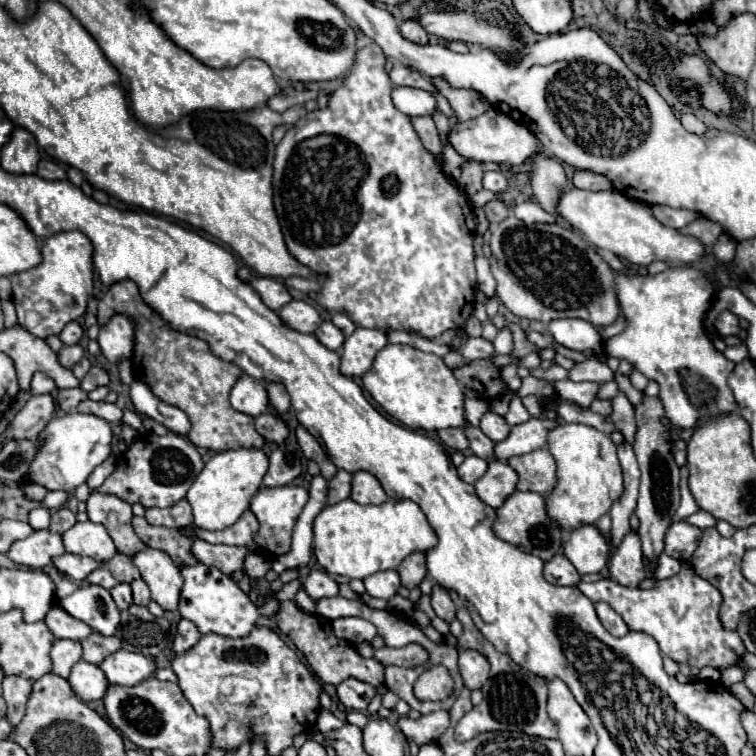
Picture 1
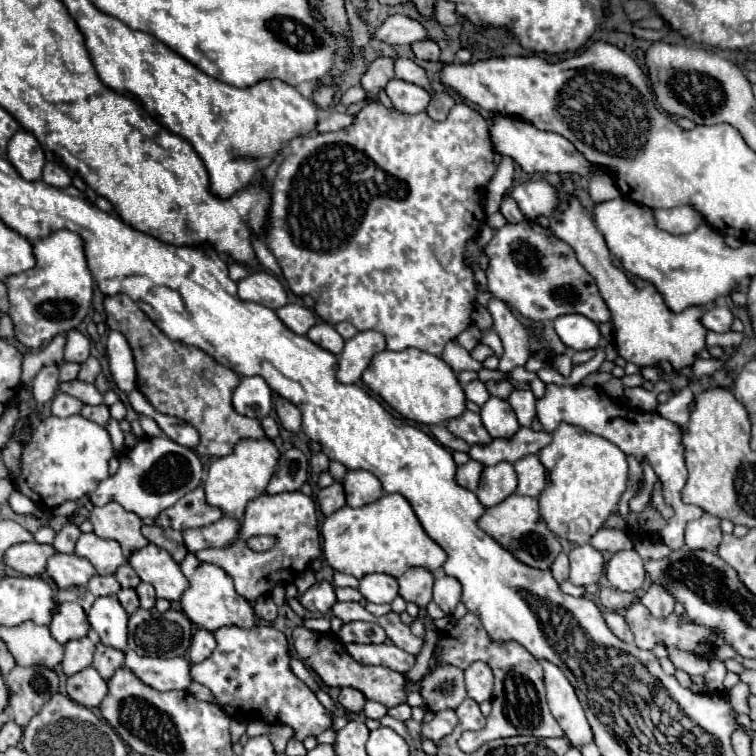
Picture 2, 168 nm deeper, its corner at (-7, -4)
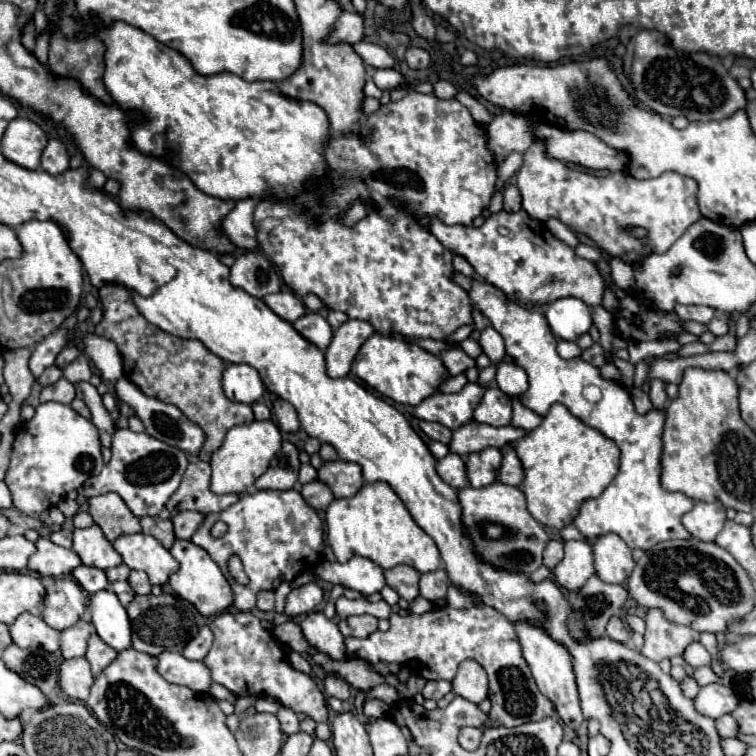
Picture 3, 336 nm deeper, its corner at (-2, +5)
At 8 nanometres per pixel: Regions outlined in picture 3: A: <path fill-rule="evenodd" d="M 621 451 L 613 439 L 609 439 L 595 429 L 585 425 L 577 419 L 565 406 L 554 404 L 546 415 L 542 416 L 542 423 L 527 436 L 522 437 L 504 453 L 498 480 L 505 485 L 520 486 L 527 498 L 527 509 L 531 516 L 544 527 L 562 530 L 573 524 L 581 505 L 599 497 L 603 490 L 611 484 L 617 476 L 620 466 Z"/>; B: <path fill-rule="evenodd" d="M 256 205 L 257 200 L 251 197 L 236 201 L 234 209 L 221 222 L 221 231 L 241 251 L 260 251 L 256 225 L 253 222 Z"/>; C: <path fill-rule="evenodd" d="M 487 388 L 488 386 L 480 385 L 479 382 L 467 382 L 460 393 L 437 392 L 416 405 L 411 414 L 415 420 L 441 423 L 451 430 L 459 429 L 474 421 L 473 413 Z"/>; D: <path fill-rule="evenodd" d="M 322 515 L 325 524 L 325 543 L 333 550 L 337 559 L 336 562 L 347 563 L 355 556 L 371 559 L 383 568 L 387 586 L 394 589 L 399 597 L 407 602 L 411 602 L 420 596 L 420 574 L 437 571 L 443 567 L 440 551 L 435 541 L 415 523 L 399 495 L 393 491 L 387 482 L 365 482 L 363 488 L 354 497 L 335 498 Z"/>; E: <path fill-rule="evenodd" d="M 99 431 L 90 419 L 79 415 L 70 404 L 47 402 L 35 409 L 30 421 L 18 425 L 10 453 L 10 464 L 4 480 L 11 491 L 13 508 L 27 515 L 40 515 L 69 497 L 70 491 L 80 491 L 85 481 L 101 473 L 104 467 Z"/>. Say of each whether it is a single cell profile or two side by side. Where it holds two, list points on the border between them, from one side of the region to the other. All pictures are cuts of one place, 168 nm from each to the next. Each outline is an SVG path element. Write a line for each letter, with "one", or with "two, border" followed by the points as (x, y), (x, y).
A: two, border (513, 445), (515, 454), (524, 470), (524, 476), (520, 485)
B: one
C: one
D: two, border (384, 570), (396, 564), (404, 563), (409, 564), (420, 573)
E: one

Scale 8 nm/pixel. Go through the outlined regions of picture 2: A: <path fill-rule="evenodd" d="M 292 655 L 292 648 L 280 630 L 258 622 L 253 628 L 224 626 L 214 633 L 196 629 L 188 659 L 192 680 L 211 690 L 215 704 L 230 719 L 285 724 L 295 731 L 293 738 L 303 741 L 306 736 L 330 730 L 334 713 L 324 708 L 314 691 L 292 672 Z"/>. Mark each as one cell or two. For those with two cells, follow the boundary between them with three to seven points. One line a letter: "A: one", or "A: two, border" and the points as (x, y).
A: two, border (213, 633), (216, 642), (213, 652), (202, 661), (191, 664)

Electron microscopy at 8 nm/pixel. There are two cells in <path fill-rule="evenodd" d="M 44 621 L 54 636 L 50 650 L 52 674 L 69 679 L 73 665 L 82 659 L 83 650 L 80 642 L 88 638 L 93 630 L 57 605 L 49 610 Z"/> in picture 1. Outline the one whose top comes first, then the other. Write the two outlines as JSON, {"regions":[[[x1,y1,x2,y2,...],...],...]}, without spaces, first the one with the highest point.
{"regions":[[[53,606,45,615,45,624,53,633,54,639,68,639,82,642,93,632,92,628,67,614,60,606]],[[54,639,50,650,52,674,69,679,73,665,82,659,82,646,77,640]]]}

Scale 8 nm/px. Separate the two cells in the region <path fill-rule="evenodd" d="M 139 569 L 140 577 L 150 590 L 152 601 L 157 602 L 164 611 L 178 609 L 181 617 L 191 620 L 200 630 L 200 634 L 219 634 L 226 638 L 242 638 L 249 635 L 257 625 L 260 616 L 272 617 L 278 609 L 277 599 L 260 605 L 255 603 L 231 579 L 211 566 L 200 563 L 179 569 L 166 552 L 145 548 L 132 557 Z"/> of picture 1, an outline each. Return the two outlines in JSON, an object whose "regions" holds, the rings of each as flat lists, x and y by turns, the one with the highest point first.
{"regions":[[[147,547,132,559,140,577,147,583,152,601,157,602,164,611,177,610,183,578,179,567,175,566,168,554]],[[197,563,195,566,185,566,180,571,183,587,178,612,181,617,194,622,202,635,213,633,226,638,245,637,258,626,257,619,260,616,272,617,278,609,277,599,271,599,263,605,255,603,235,584,230,575,227,576,211,566]]]}

